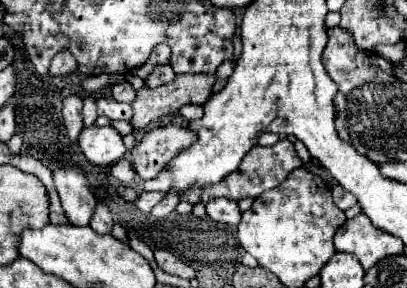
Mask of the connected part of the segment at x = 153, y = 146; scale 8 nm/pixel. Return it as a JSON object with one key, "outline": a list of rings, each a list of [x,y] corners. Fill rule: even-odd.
{"outline":[[[164,125],[144,135],[130,153],[130,161],[142,179],[156,177],[164,165],[180,151],[192,147],[198,141],[196,133],[176,125]]]}

